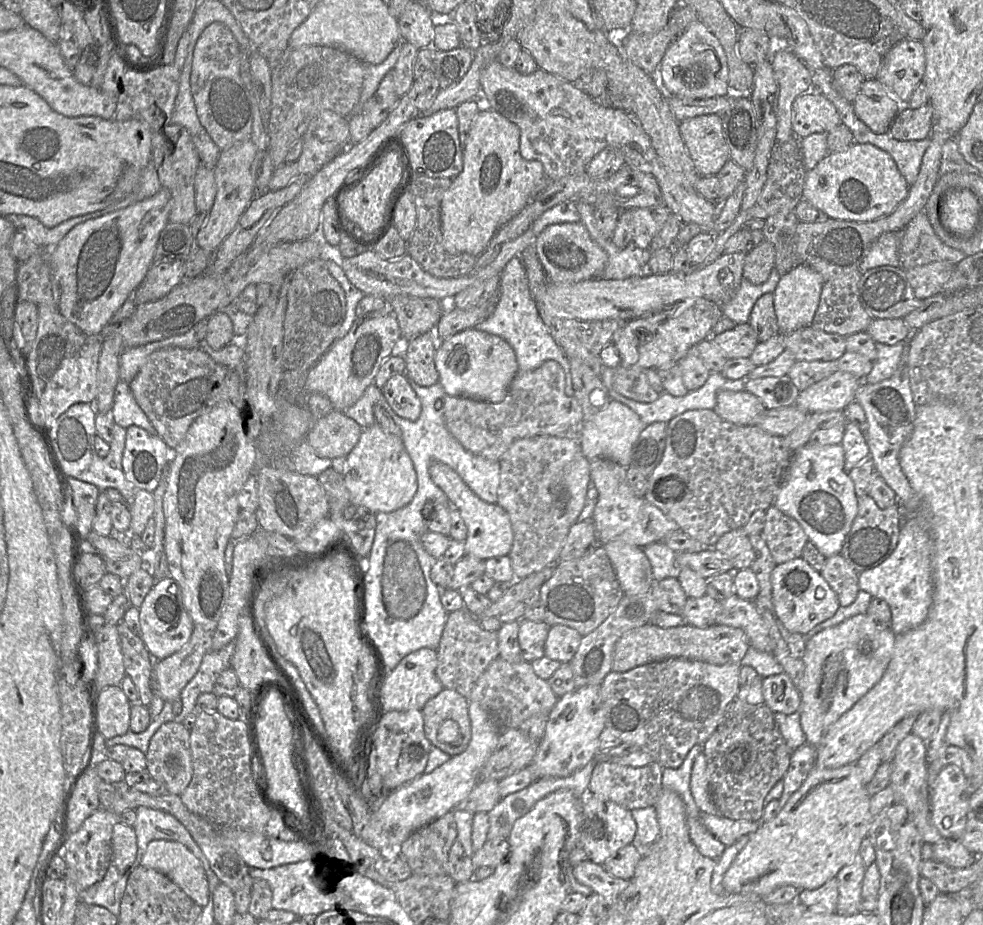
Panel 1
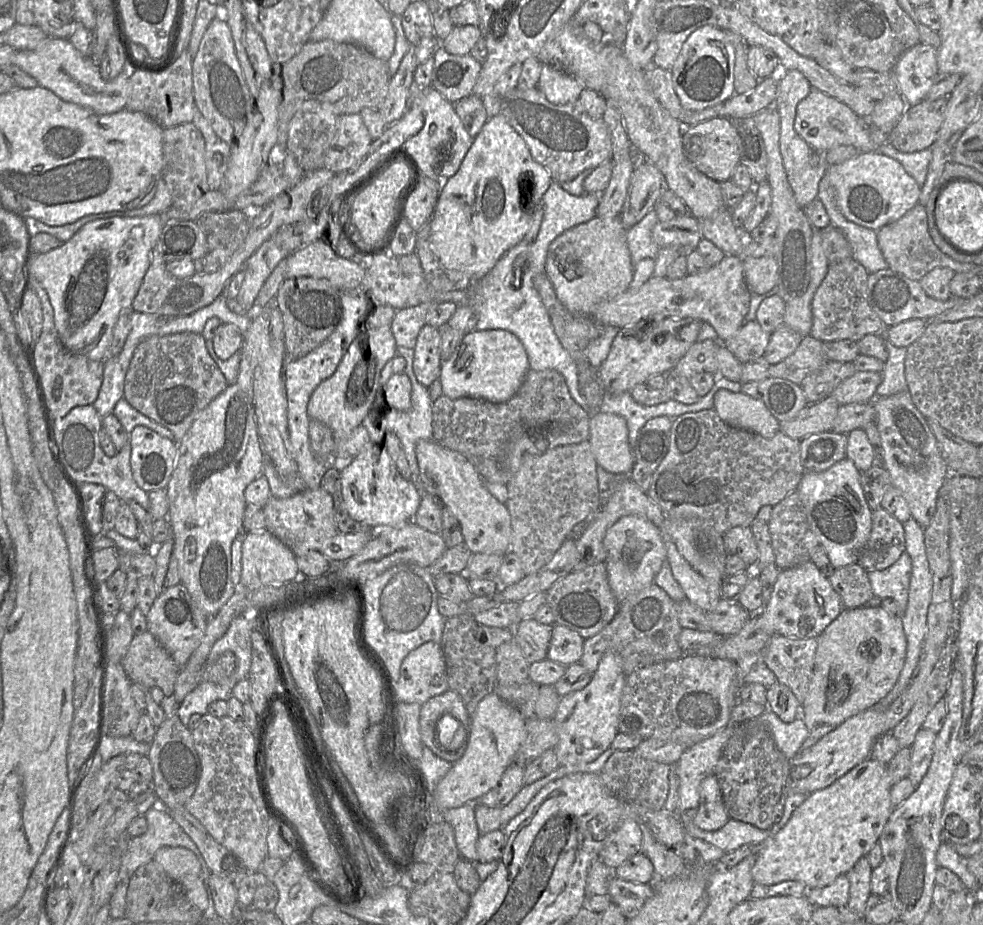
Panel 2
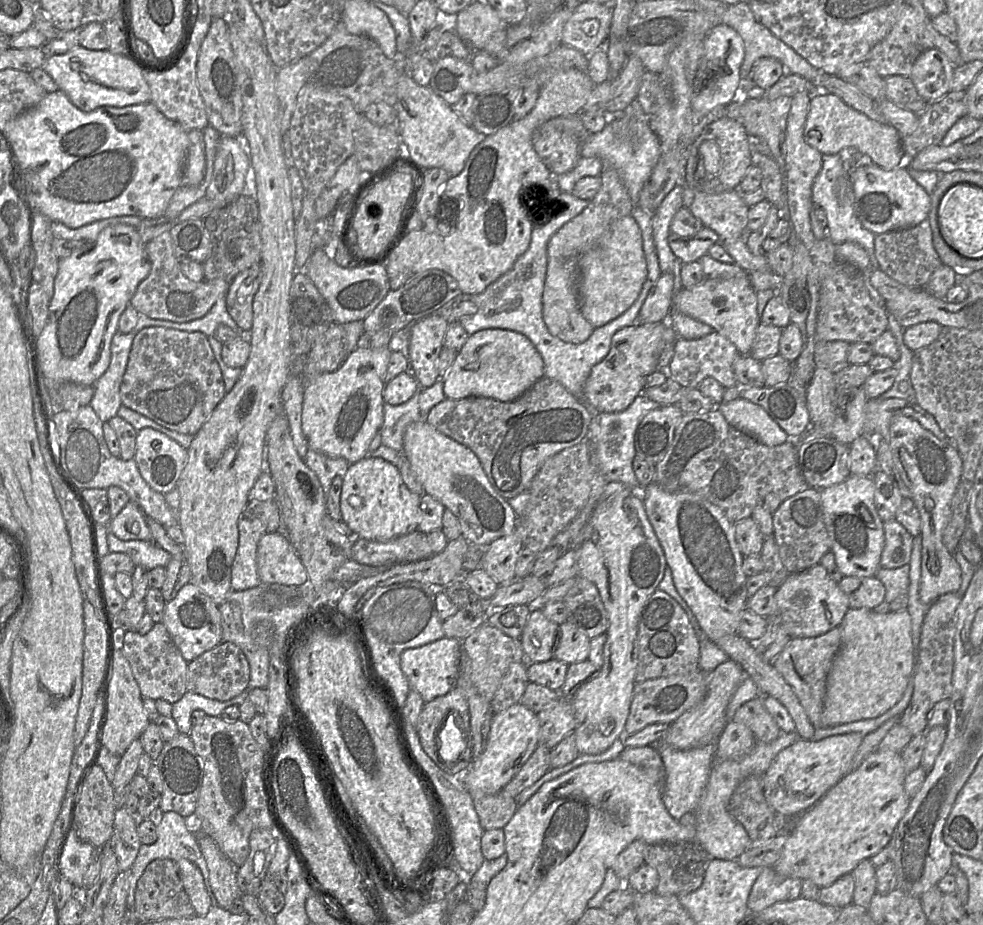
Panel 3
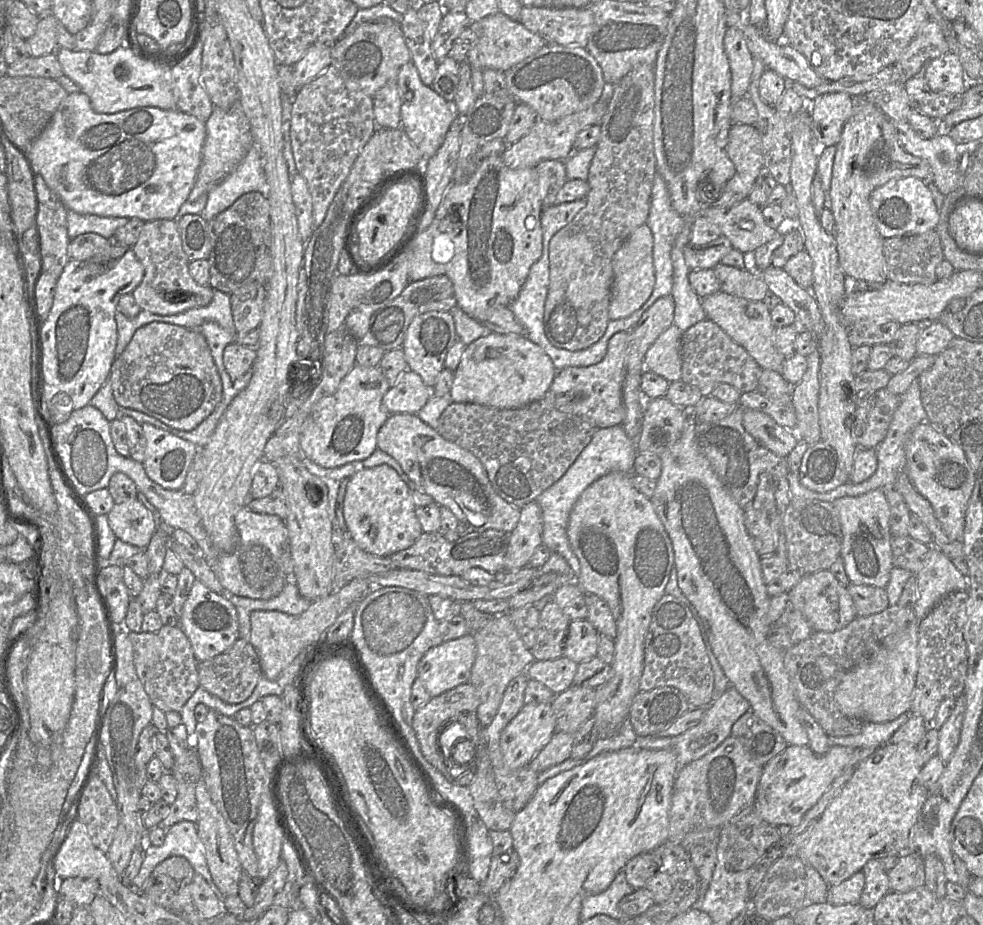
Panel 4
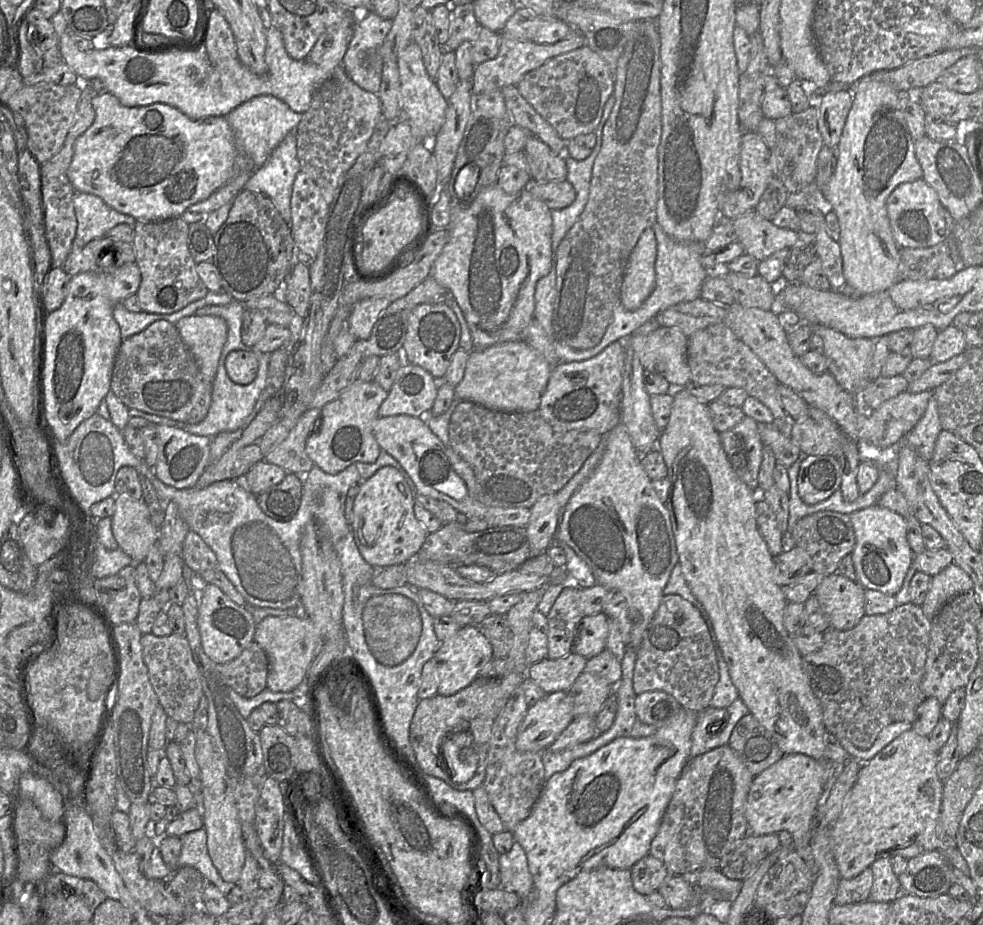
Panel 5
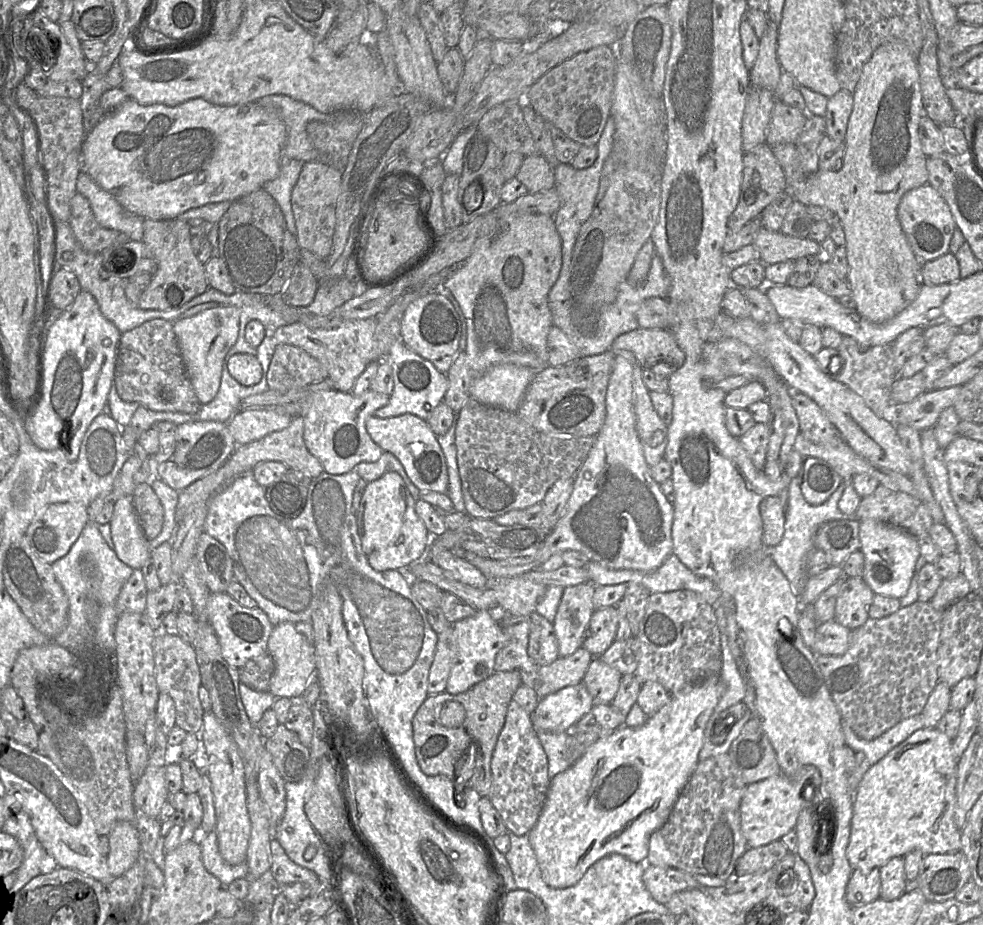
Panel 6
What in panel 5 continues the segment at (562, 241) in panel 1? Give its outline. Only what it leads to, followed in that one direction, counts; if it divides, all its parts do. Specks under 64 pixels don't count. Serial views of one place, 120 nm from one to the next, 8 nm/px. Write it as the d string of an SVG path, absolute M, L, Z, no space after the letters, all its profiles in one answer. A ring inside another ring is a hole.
M652 228L639 237L625 268L620 302L629 311L637 310L655 288L657 240Z

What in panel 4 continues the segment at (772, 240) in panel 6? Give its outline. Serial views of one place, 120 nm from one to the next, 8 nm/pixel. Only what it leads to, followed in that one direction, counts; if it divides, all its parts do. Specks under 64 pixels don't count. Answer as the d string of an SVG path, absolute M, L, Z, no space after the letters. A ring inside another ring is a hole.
M745 198L731 207L704 207L701 214L720 229L722 235L731 242L734 249L744 254L752 254L756 248L778 235L776 229L766 224L761 209L760 206Z

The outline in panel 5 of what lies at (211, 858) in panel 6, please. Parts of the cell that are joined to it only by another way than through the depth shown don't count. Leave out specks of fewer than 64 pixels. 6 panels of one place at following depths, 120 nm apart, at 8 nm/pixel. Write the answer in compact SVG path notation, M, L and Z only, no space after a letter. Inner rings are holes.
M204 828L188 832L180 837L182 842L179 856L180 866L192 866L223 894L228 894L236 884L226 882L214 866L207 849L207 834Z

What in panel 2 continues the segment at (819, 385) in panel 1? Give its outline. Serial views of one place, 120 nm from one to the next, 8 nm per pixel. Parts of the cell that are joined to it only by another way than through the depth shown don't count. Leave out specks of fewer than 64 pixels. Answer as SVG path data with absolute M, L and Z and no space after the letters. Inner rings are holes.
M861 371L845 379L830 395L839 405L867 403L875 398L881 373Z

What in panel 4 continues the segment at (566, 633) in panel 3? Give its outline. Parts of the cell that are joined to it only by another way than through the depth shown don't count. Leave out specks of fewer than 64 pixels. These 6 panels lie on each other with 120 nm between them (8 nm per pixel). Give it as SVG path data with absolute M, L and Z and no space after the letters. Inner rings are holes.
M586 619L571 620L564 642L563 656L577 664L597 654L599 633Z

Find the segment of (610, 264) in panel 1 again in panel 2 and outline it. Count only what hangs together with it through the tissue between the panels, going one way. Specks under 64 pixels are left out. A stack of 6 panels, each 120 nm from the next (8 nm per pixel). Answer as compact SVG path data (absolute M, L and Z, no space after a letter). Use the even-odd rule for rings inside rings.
M651 210L640 222L628 229L627 245L634 266L644 258L656 259L659 246L652 237L652 230L658 222L655 210Z

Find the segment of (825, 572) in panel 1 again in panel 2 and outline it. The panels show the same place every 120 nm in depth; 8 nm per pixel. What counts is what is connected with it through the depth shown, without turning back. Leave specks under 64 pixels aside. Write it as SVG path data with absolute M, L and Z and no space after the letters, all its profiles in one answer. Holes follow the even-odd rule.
M858 564L836 568L828 580L840 596L844 609L863 607L874 597L868 572Z

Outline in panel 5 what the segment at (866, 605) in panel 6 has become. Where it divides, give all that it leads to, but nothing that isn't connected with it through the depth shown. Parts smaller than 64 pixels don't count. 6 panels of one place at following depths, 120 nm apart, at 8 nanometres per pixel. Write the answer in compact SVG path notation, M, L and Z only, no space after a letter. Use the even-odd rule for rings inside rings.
M838 573L826 575L815 589L822 611L829 620L830 628L850 630L865 615L865 588Z

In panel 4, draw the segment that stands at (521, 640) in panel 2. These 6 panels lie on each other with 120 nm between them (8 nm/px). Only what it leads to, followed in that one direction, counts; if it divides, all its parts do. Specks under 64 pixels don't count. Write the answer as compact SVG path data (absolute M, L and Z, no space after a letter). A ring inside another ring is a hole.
M550 600L540 611L536 640L530 649L534 660L550 660L563 656L570 619Z

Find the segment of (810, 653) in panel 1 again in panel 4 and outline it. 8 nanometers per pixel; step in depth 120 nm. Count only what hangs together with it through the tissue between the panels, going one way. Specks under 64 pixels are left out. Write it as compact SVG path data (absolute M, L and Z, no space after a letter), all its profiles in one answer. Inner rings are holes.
M918 622L886 637L868 658L852 668L837 686L834 699L839 710L864 723L883 723L910 712L918 671Z

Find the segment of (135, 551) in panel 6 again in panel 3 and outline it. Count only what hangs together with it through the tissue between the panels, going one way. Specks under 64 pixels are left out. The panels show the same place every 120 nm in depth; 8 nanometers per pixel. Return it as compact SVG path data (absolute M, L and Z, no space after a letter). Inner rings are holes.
M129 501L117 516L110 520L108 528L123 541L145 541L151 535L144 512L132 501Z

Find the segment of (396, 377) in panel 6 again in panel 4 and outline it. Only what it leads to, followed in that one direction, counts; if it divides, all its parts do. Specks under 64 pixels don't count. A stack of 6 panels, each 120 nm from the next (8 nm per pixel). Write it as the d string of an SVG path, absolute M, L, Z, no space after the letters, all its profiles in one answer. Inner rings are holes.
M407 369L393 387L389 387L382 398L382 407L389 414L417 414L432 395L422 378Z

